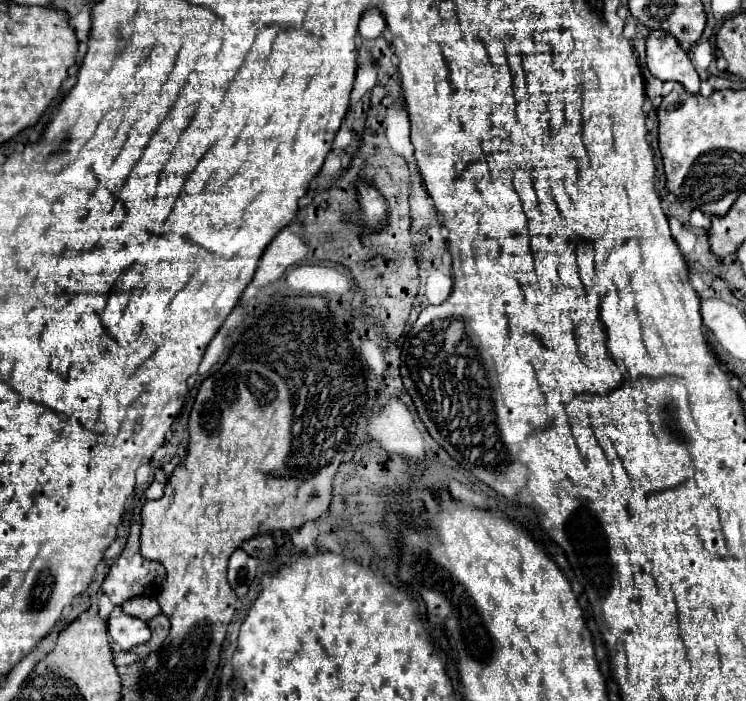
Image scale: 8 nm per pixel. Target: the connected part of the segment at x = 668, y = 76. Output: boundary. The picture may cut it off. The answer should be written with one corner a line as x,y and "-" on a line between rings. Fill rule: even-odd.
652,32
646,38
648,70
658,80
672,80
686,88
690,94
698,94
700,78
692,66
688,54
678,46
676,38
668,32

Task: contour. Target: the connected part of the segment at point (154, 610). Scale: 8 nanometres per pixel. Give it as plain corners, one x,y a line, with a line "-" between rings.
136,596
126,600
122,604
122,610
136,618
154,618
156,614
160,614
160,606
156,598
146,598
146,596

